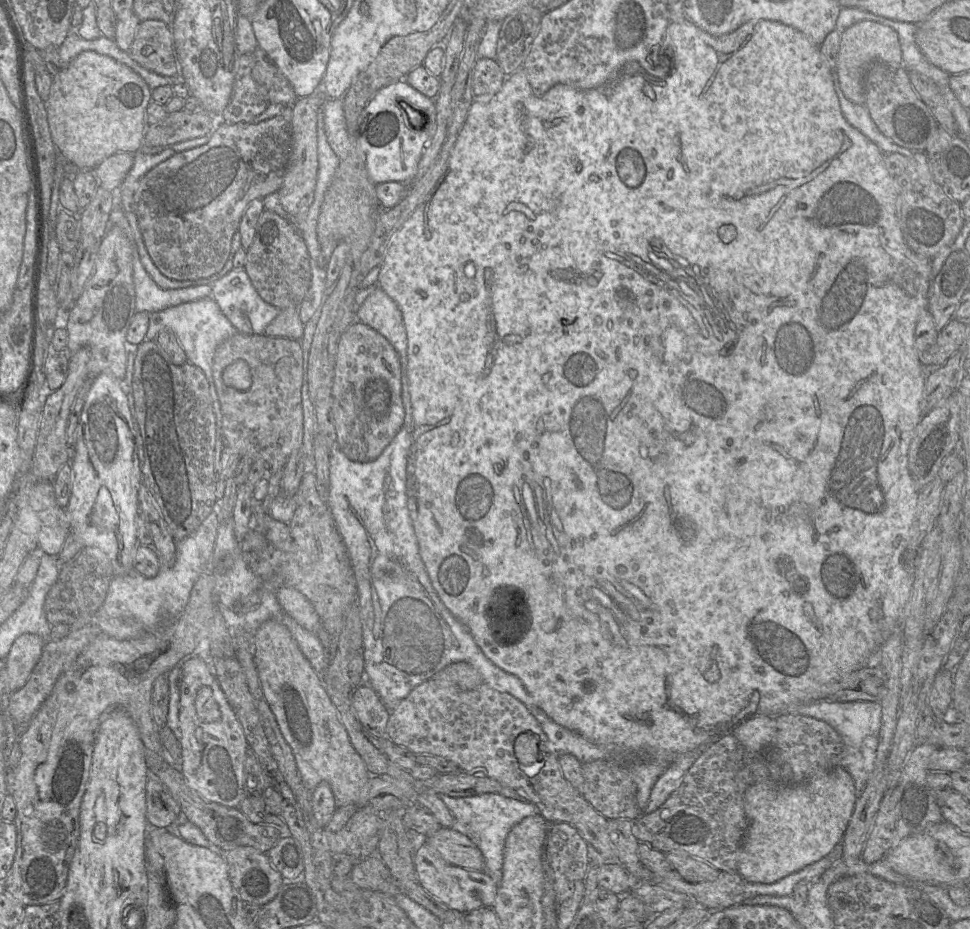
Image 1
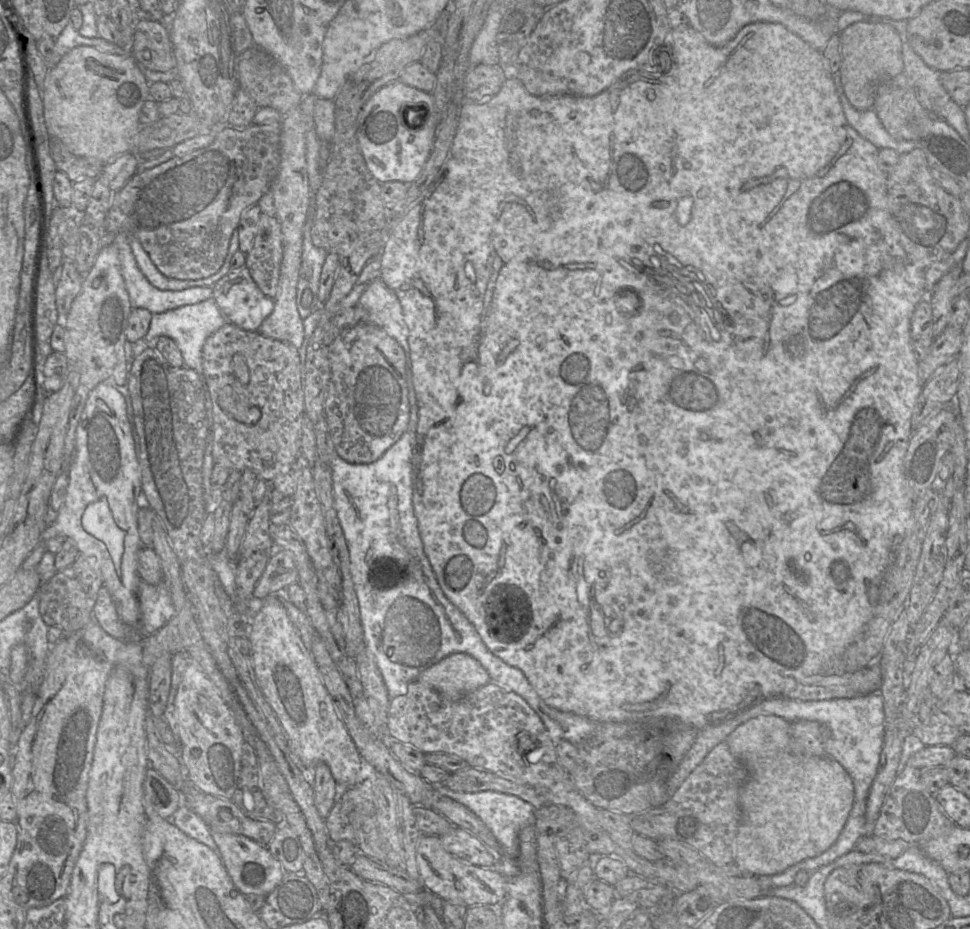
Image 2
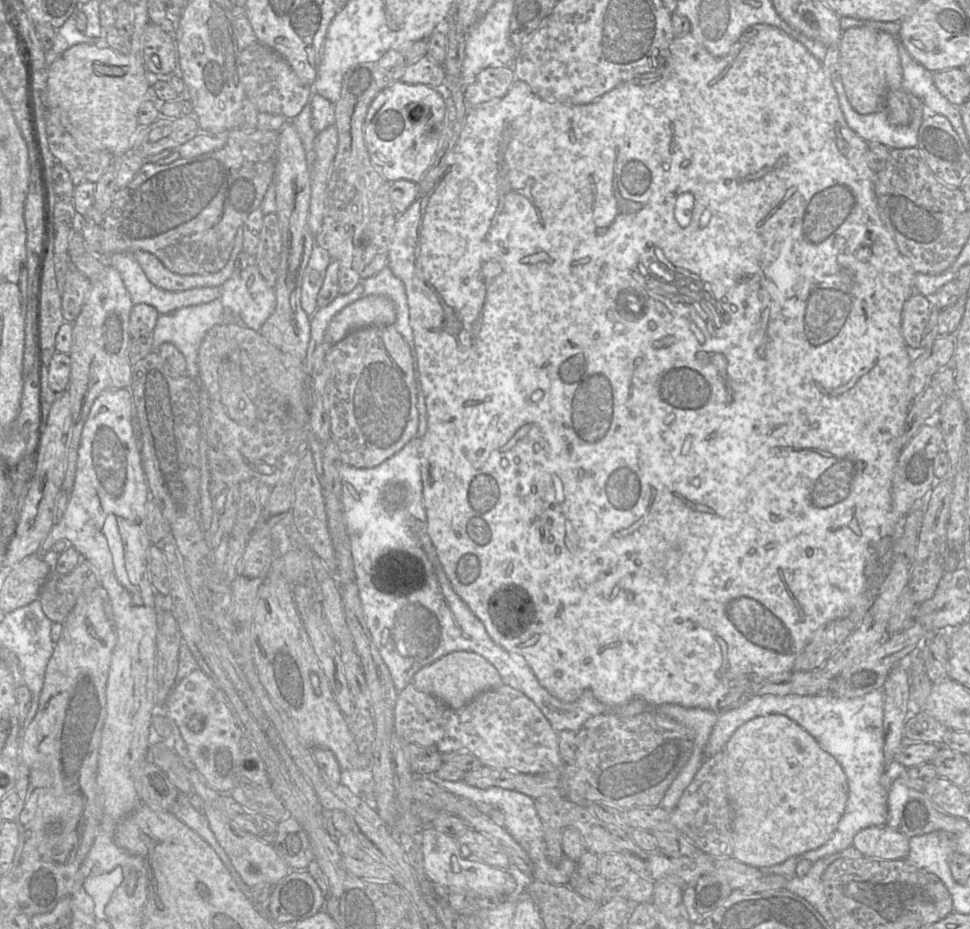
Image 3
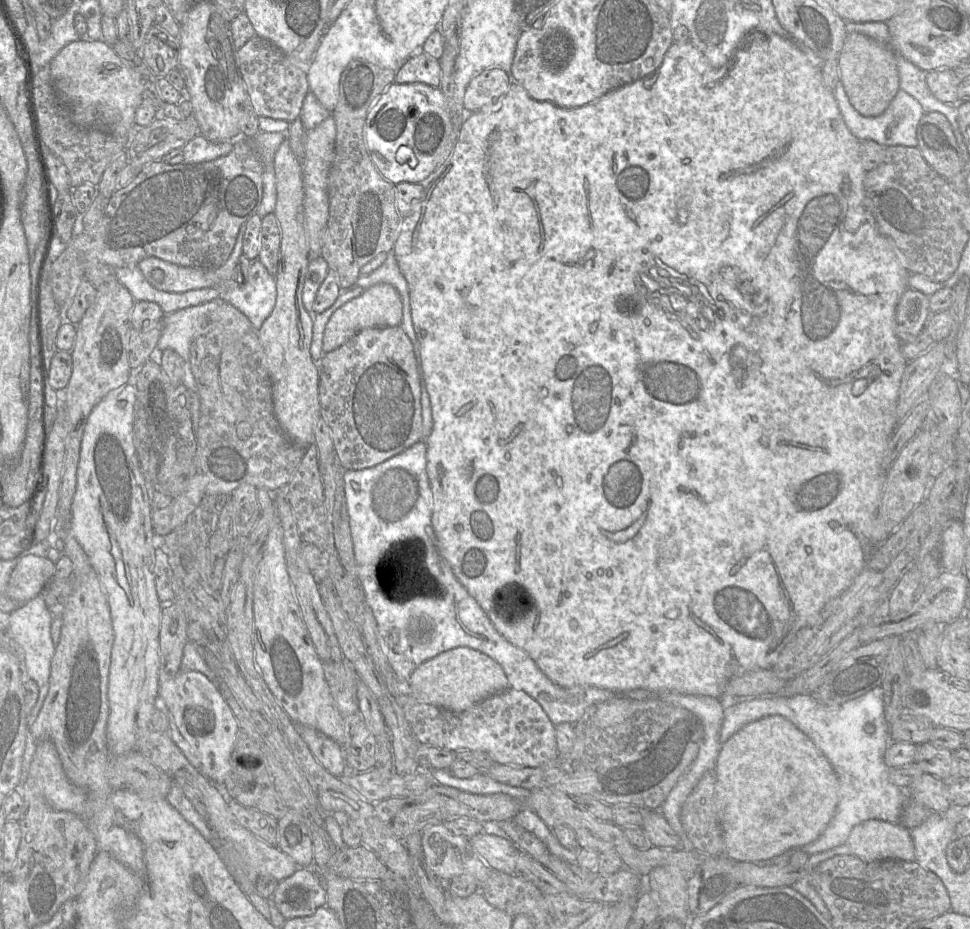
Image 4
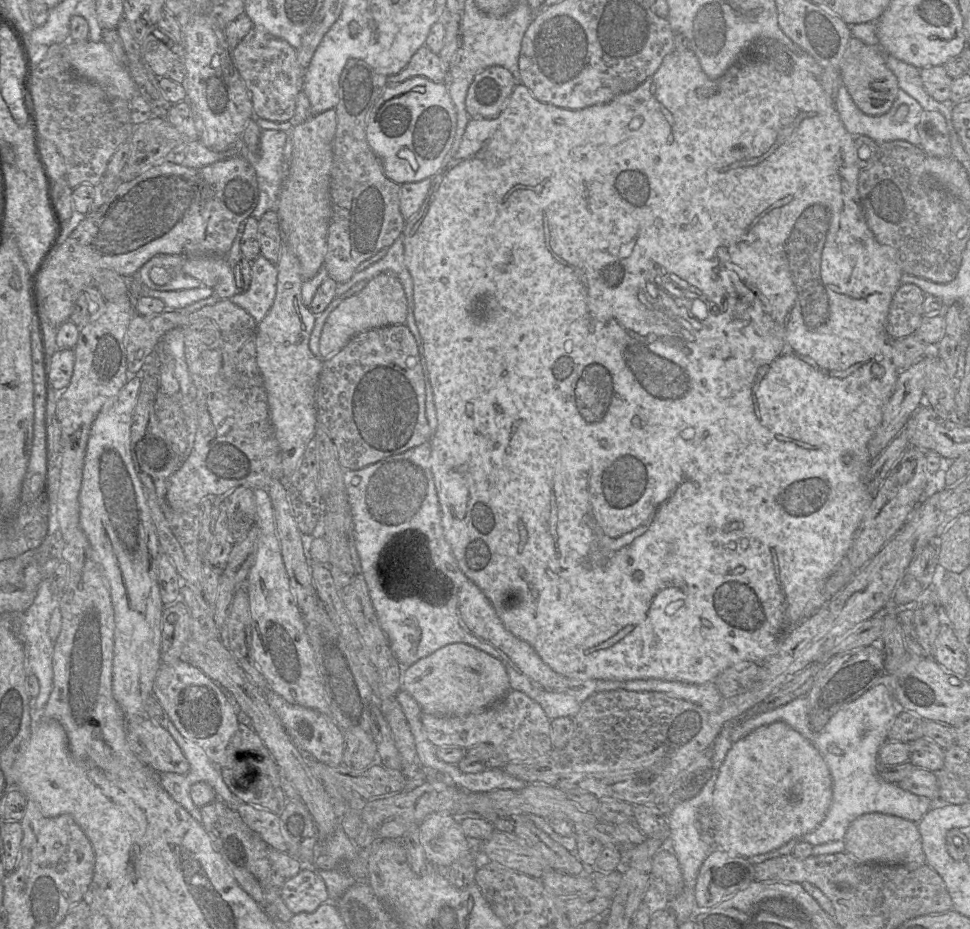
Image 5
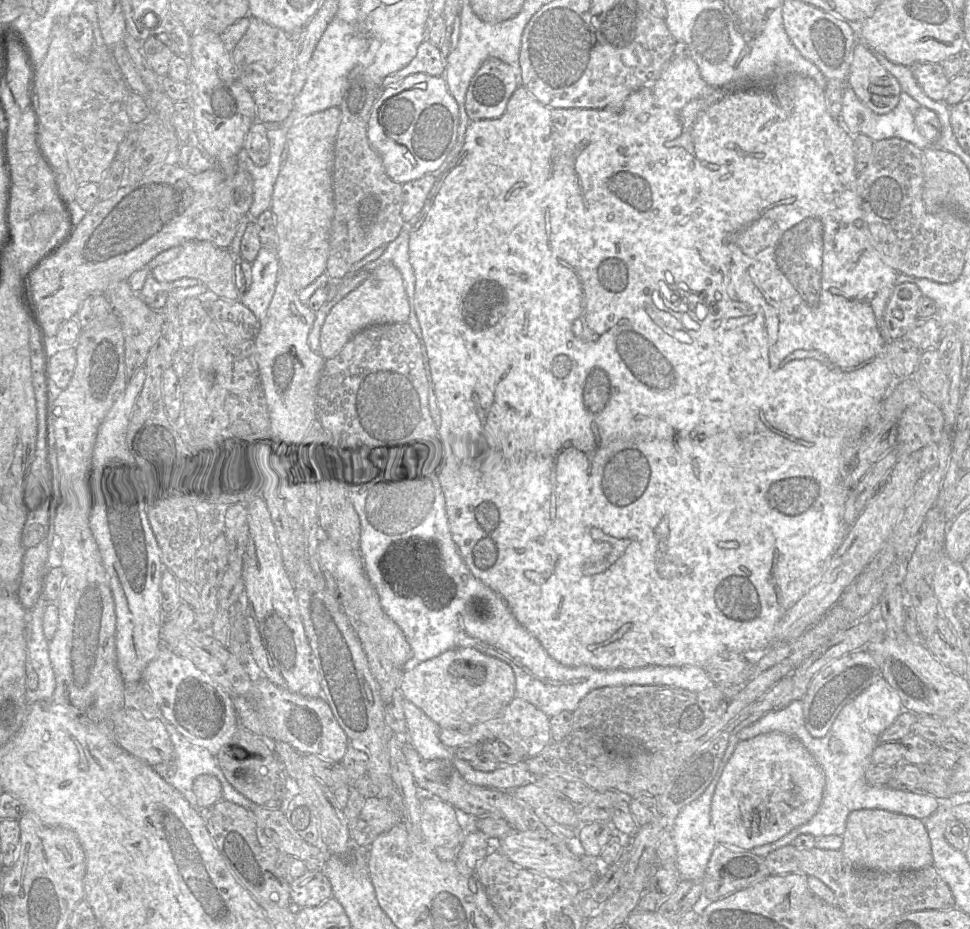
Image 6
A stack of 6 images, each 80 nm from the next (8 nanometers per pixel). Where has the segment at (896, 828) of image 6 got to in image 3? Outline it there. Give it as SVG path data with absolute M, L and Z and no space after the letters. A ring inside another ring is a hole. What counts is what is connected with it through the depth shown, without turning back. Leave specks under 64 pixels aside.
M887 825L873 826L859 831L852 846L867 857L905 859L909 853L909 838Z

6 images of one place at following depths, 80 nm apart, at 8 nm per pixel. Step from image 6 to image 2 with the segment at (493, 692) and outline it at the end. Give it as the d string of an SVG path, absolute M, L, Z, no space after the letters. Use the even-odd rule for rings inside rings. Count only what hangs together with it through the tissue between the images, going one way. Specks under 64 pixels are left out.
M465 653L443 658L423 671L417 680L452 701L459 701L490 682L489 674L480 662Z

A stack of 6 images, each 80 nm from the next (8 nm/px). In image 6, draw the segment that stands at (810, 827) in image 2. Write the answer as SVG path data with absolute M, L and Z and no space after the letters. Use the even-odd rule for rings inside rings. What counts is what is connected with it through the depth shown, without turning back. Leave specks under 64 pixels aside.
M770 732L738 742L711 801L717 843L750 851L780 839L816 814L824 786L820 764L795 737Z

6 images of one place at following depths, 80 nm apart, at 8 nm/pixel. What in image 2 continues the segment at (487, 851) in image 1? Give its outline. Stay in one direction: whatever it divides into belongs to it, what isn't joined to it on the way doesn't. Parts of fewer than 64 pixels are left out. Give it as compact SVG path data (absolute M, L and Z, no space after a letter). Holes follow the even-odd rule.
M443 783L437 784L436 789L440 795L451 798L470 809L493 833L502 847L502 855L492 869L508 879L518 875L520 872L520 867L516 860L519 854L518 835L523 828L535 824L536 809L534 806L517 796L496 791L483 791L477 793L455 792Z

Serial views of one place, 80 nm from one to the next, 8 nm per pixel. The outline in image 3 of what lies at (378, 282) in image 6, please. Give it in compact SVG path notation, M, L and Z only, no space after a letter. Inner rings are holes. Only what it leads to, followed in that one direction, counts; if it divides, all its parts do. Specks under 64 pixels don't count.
M385 296L362 297L343 308L330 321L324 341L334 345L354 330L366 326L394 326L396 309Z

